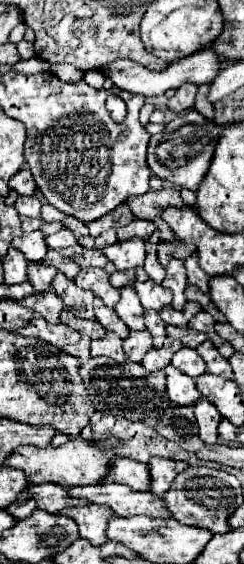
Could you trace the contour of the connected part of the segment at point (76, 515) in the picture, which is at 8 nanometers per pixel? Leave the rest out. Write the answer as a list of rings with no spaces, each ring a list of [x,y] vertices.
[[[91,504],[91,506],[85,506],[85,508],[67,508],[61,514],[71,516],[79,526],[81,538],[89,540],[93,546],[101,546],[109,540],[105,536],[105,532],[107,532],[109,520],[115,516],[115,512],[111,508]]]

